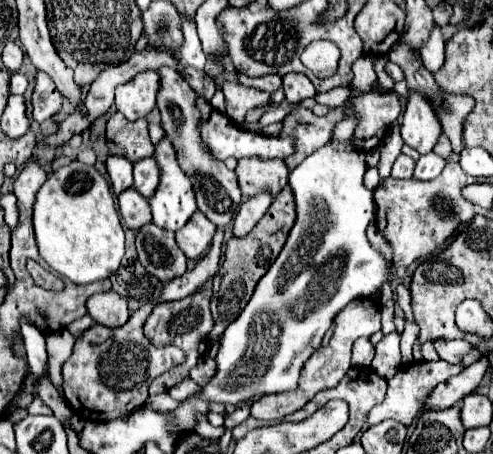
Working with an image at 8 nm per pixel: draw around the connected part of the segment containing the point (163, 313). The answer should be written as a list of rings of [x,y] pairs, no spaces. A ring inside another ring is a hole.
[[[202,288],[194,294],[190,294],[188,298],[182,300],[172,300],[172,302],[162,302],[158,306],[154,306],[154,310],[150,312],[150,316],[144,322],[144,334],[146,338],[154,344],[154,346],[178,346],[180,350],[184,350],[184,362],[174,366],[172,370],[160,374],[152,384],[150,384],[150,396],[160,394],[160,392],[168,392],[172,386],[176,386],[178,382],[182,382],[190,368],[196,366],[198,358],[206,352],[206,336],[212,330],[212,314],[210,314],[210,298],[212,298],[212,290],[210,288]]]

